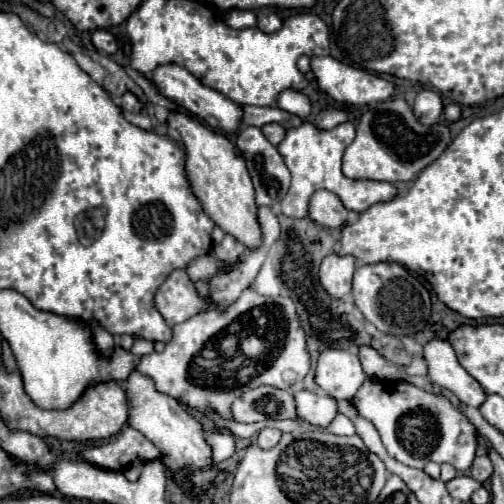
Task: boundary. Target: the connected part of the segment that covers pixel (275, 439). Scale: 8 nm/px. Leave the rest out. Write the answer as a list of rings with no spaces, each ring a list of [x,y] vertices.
[[[262,428],[258,432],[258,438],[256,438],[256,444],[262,448],[262,450],[268,450],[268,448],[274,448],[282,438],[282,432],[278,428]]]

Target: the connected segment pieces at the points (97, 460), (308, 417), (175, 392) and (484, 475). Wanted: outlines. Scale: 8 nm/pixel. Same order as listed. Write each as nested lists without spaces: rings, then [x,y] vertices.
[[[124,426],[118,436],[84,450],[80,456],[98,468],[122,472],[134,458],[142,458],[146,462],[156,460],[160,456],[160,450],[152,442],[148,442],[138,430]]]
[[[300,390],[294,394],[298,416],[318,428],[328,428],[338,414],[338,404],[332,396]]]
[[[246,288],[228,310],[208,310],[176,324],[172,340],[164,352],[152,352],[140,358],[136,372],[154,380],[158,392],[176,398],[180,404],[212,418],[220,414],[232,420],[232,402],[246,390],[262,384],[290,388],[302,382],[310,368],[310,356],[304,344],[304,330],[296,316],[292,300],[276,296],[266,298]]]
[[[488,456],[474,458],[474,464],[470,468],[470,474],[472,474],[474,480],[478,480],[478,482],[484,484],[492,476],[492,462],[488,460]]]

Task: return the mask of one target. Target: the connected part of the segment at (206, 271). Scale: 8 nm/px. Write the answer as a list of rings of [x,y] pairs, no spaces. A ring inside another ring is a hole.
[[[210,254],[200,256],[190,266],[186,266],[186,272],[188,272],[190,280],[200,280],[200,278],[208,280],[216,272],[216,260]]]

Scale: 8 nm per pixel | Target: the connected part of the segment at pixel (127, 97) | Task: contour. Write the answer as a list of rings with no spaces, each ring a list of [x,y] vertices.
[[[126,92],[124,96],[122,96],[122,110],[126,110],[126,112],[140,112],[140,102],[138,102],[138,98],[132,94],[132,92]]]

